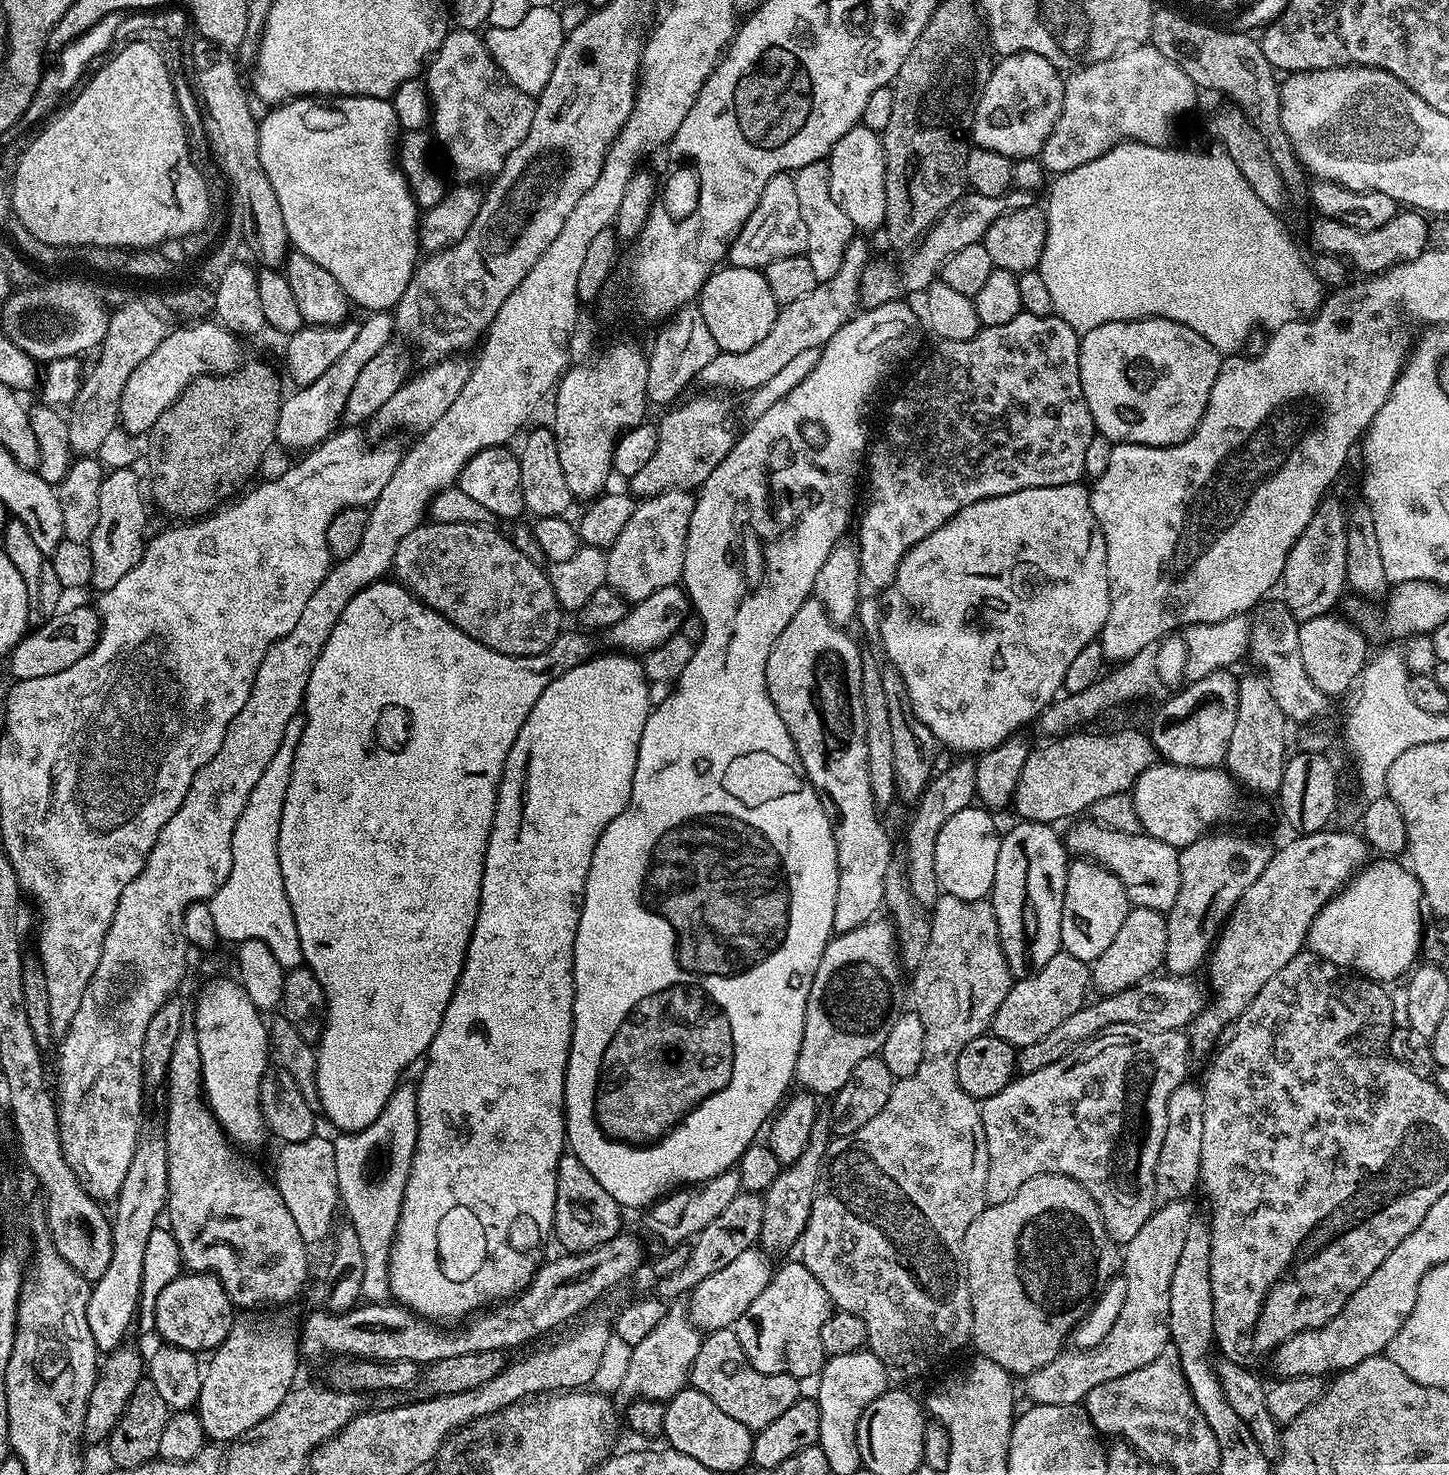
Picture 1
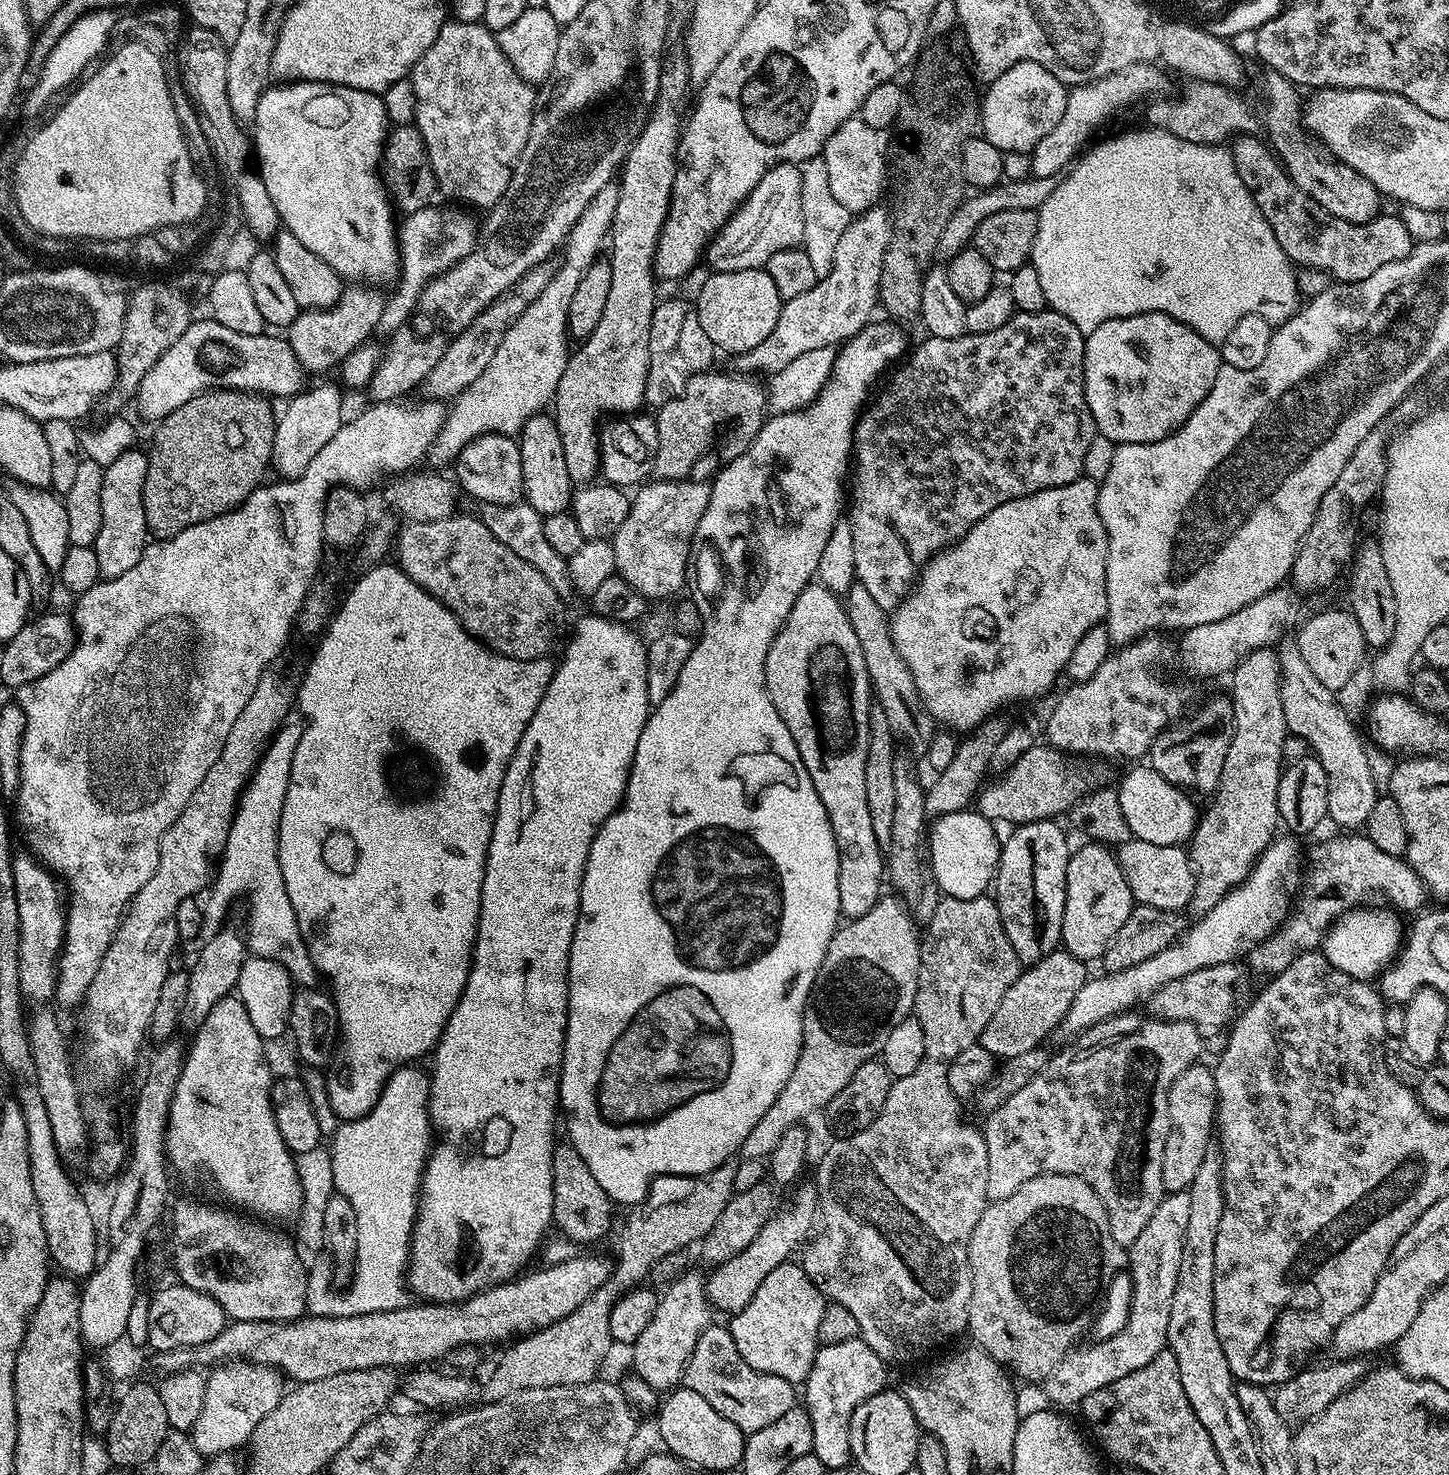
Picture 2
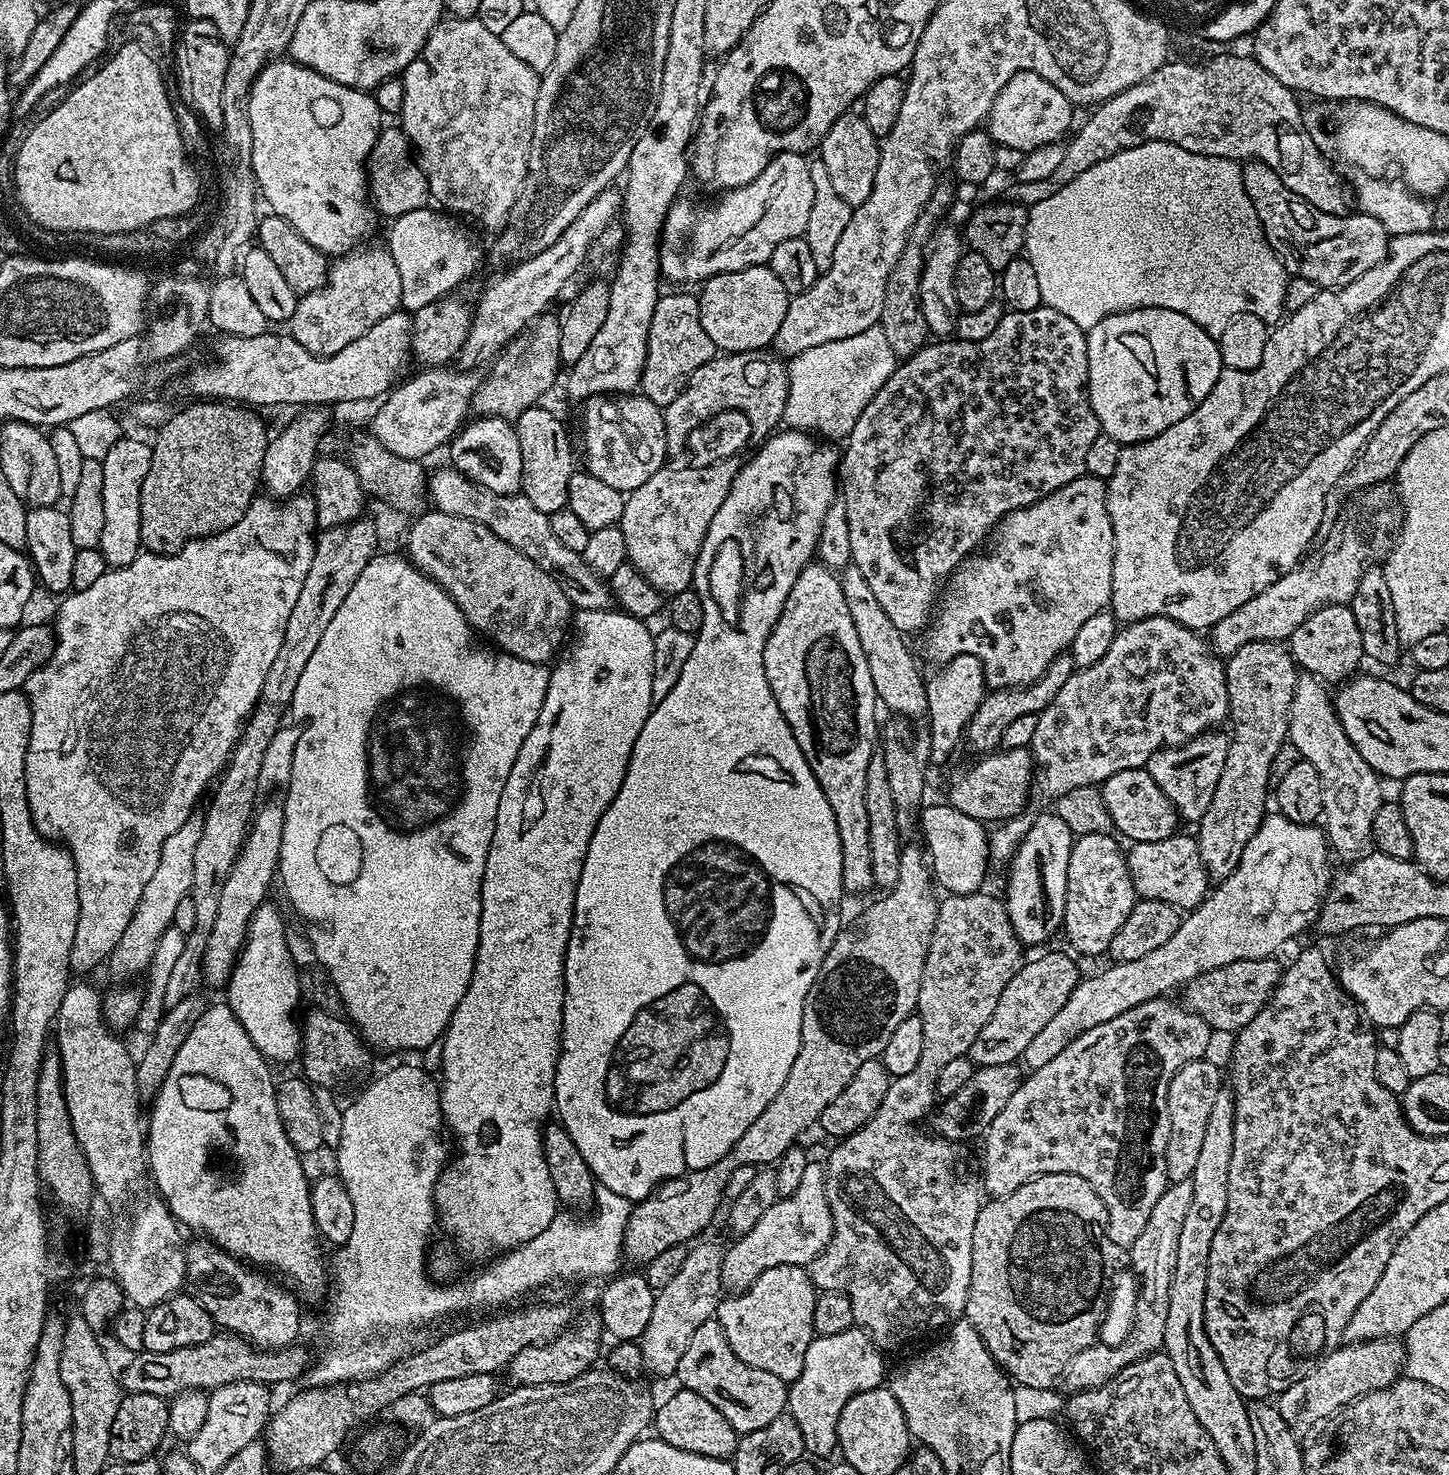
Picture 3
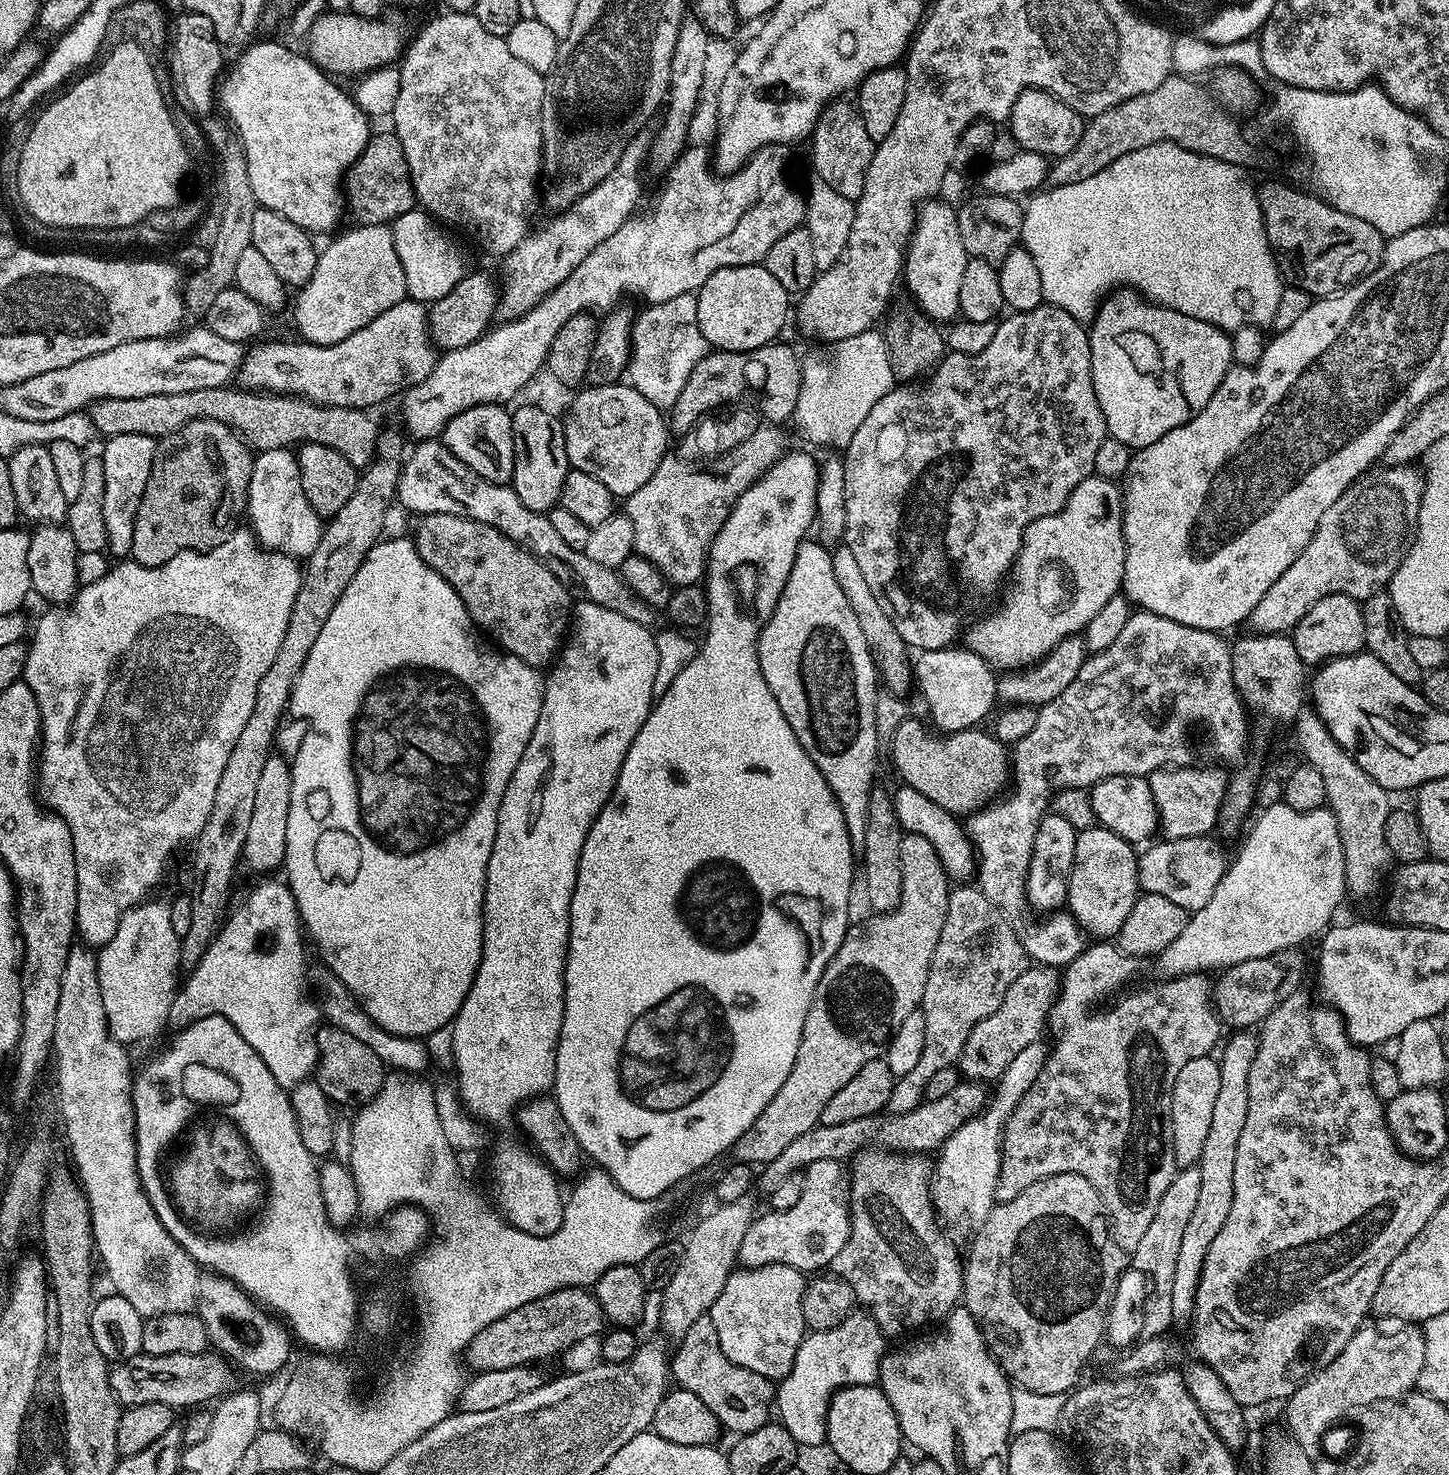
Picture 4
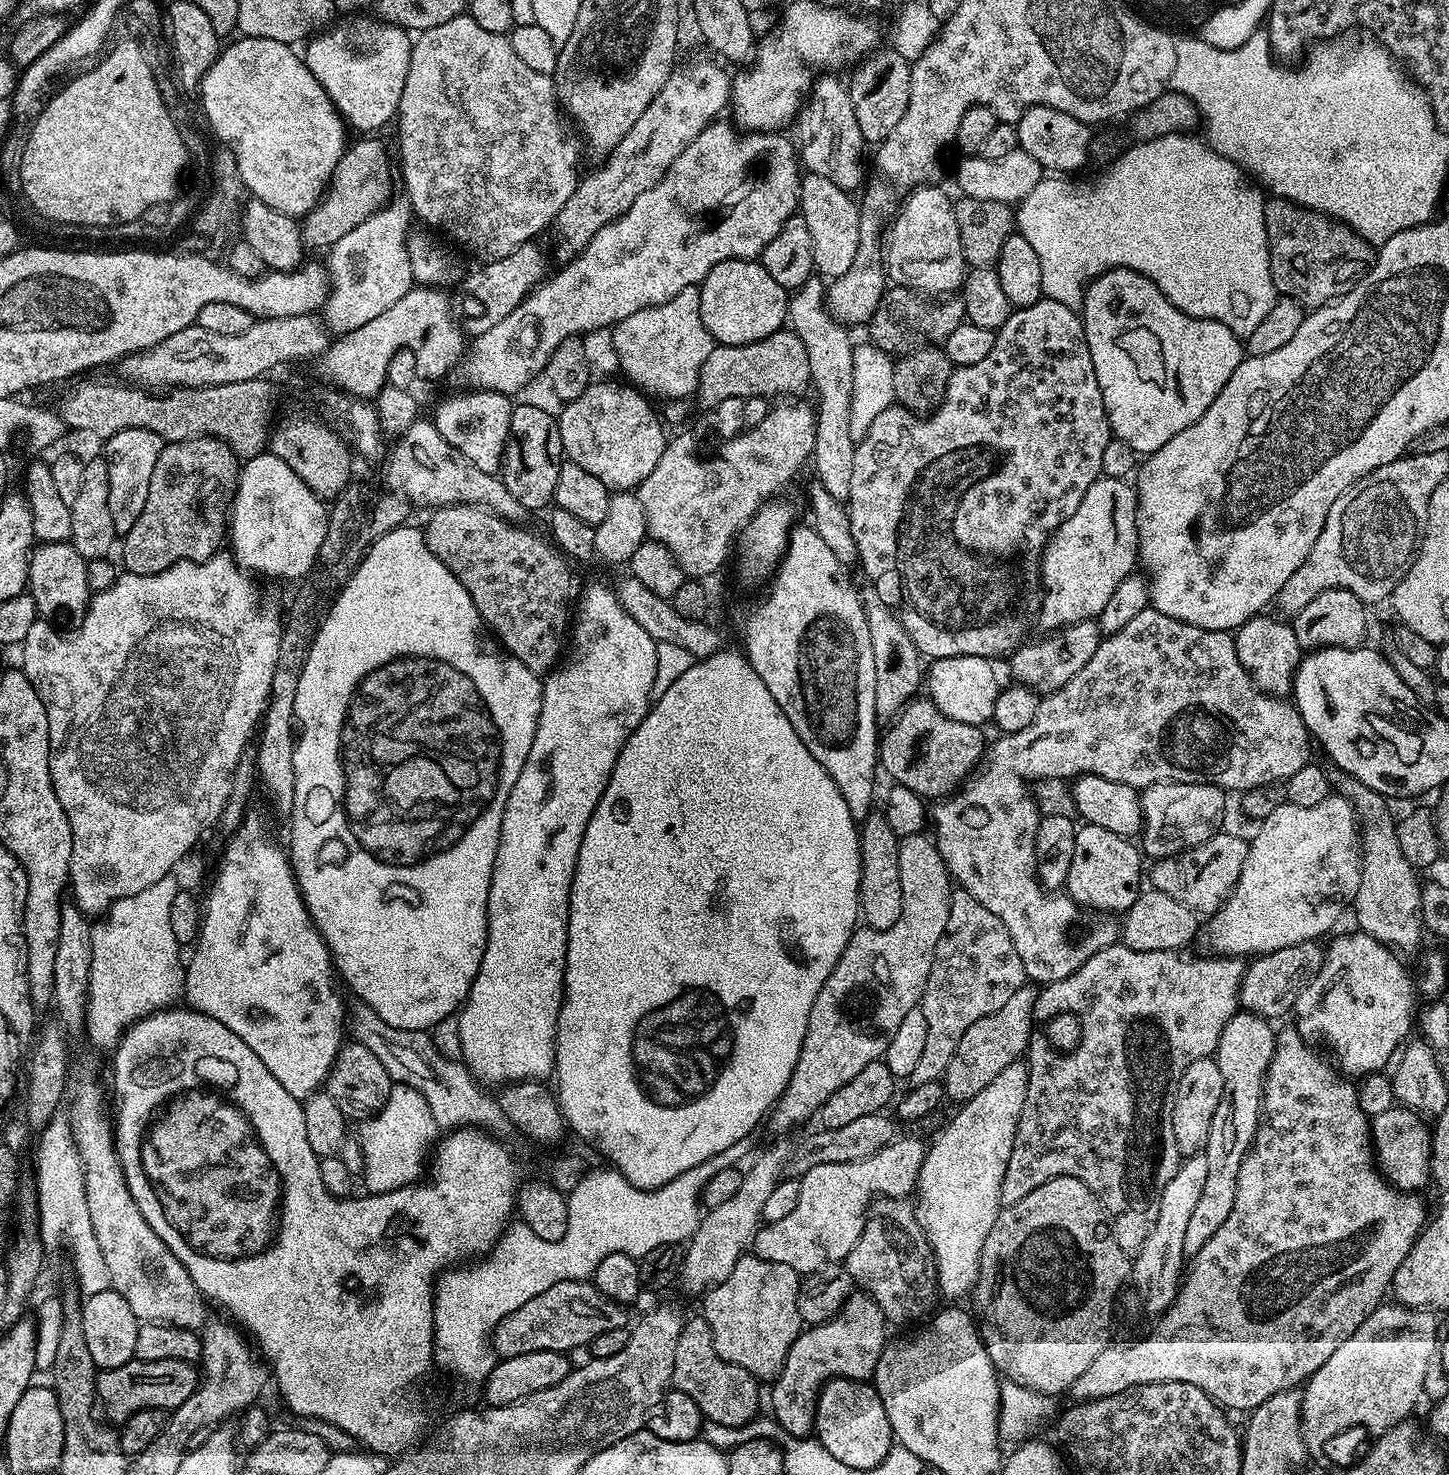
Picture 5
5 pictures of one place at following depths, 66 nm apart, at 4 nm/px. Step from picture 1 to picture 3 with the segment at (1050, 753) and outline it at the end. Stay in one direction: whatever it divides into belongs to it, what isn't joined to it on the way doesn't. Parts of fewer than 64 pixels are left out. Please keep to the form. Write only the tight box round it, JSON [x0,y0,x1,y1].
[946,748,1034,822]

